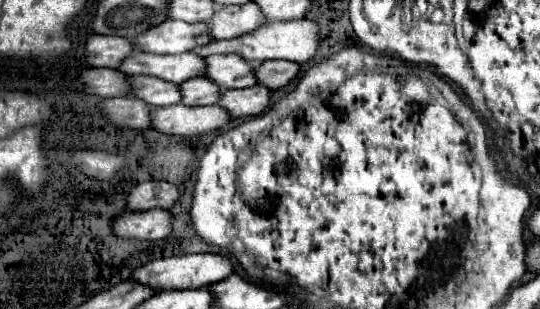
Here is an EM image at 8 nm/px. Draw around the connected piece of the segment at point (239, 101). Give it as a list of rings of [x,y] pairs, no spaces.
[[[256,84],[242,90],[222,90],[218,106],[228,112],[230,118],[250,118],[264,112],[270,104],[268,88]]]

